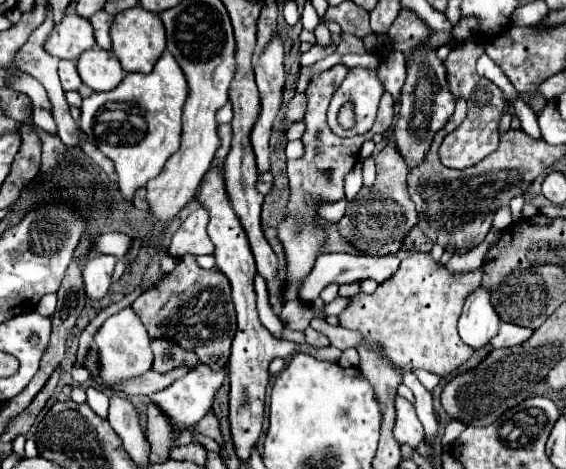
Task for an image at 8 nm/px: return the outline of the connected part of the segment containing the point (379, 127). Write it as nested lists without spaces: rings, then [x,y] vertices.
[[[339,63],[339,65],[331,67],[329,71],[315,75],[305,89],[307,111],[305,111],[305,119],[303,119],[305,121],[305,133],[301,137],[305,153],[299,159],[287,159],[287,177],[289,177],[291,195],[287,201],[287,215],[277,227],[277,237],[283,245],[285,259],[287,259],[287,277],[285,277],[285,287],[283,287],[283,301],[297,301],[299,299],[299,287],[301,287],[303,279],[311,273],[311,267],[315,265],[317,255],[325,247],[327,233],[325,233],[323,225],[317,223],[317,207],[325,205],[325,203],[337,203],[339,199],[345,197],[345,193],[343,193],[345,175],[353,171],[363,141],[371,139],[375,133],[385,133],[393,123],[393,97],[389,93],[385,93],[371,131],[357,135],[357,137],[351,137],[351,139],[341,139],[335,133],[331,133],[327,119],[325,119],[327,105],[329,105],[331,95],[337,91],[341,81],[345,79],[347,71],[349,71],[349,67]]]

